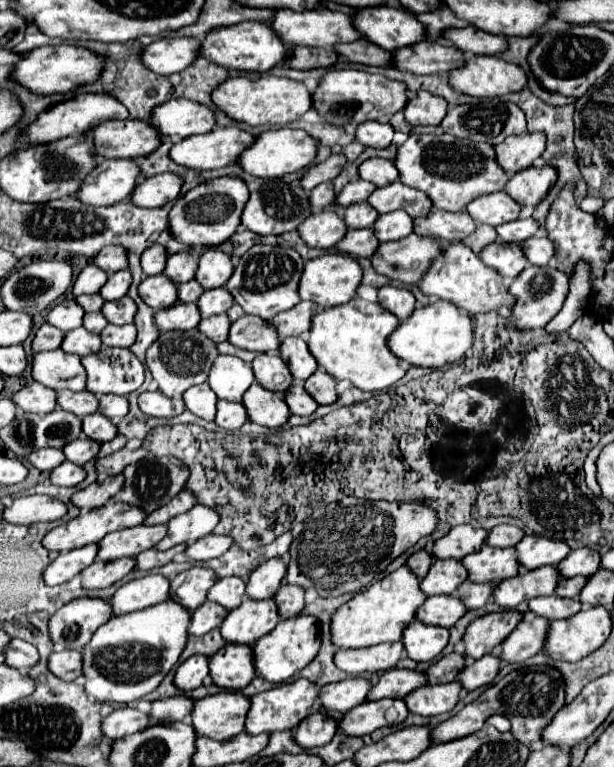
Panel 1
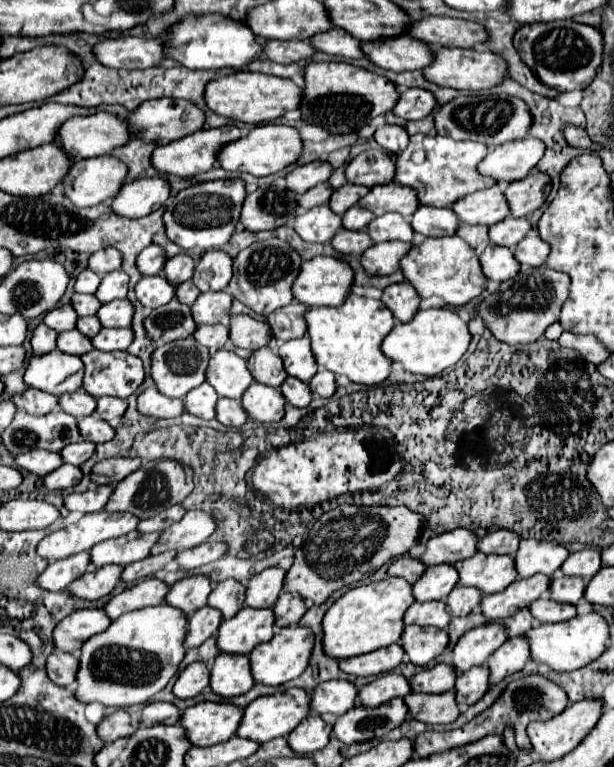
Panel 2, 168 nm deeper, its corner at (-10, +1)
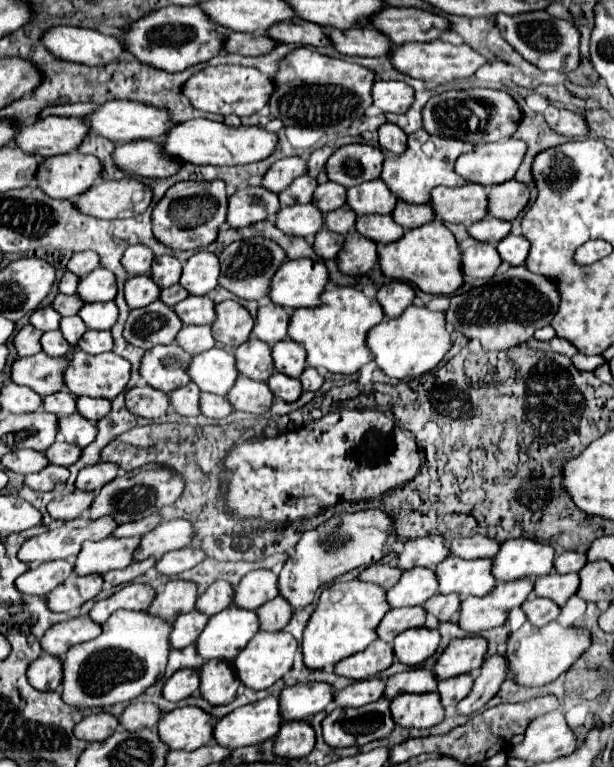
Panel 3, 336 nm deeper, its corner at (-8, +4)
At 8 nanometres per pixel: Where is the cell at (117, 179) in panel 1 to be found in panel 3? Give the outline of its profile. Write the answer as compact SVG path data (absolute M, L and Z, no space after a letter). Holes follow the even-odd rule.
M68 152L50 156L40 162L38 186L58 200L76 200L82 192L88 192L102 176L102 162L96 156Z

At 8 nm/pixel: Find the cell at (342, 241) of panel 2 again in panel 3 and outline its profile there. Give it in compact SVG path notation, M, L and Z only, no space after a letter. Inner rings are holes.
M322 228L322 232L318 232L316 240L314 240L314 248L318 252L320 258L328 260L328 258L336 258L338 252L344 246L344 236L342 234L334 234L328 228Z

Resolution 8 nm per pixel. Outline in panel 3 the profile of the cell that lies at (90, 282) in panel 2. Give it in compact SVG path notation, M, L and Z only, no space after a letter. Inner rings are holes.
M66 272L64 276L62 276L62 280L60 280L60 292L62 294L76 294L76 290L78 290L78 284L80 284L80 276L76 276L76 274L72 274L72 272Z

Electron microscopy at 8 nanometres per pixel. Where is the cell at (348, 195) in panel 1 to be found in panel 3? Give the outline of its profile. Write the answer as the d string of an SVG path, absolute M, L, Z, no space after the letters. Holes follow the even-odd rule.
M334 182L320 184L314 192L312 204L316 204L324 214L328 214L346 204L346 188L342 184L334 184Z

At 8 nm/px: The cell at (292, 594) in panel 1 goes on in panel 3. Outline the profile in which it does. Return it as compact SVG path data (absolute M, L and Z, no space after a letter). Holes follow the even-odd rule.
M276 596L274 600L266 602L256 612L260 616L260 630L268 630L268 632L284 630L284 626L292 618L292 606L282 596Z

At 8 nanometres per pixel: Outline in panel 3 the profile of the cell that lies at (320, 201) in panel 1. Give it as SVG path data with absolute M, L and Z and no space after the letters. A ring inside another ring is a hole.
M300 176L298 180L294 180L294 184L290 184L290 188L286 188L286 192L280 192L280 204L282 206L310 204L316 186L318 186L316 178Z

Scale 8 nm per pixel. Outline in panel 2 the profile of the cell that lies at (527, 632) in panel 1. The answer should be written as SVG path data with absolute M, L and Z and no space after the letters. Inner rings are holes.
M512 637L508 639L500 649L494 651L494 655L488 659L488 669L490 669L490 677L488 677L488 685L494 687L496 683L500 683L502 679L506 679L508 675L520 671L526 661L530 659L528 653L528 645L522 637Z

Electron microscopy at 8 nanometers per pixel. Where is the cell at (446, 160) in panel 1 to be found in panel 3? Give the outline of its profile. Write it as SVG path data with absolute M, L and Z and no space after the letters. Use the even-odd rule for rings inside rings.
M424 128L416 130L414 134L408 136L408 148L402 154L386 154L384 160L384 170L382 170L382 180L390 186L390 190L396 192L396 196L400 200L406 202L414 202L414 204L426 204L430 202L430 192L436 186L448 186L448 188L456 188L456 186L464 186L470 184L468 180L464 180L462 176L458 176L454 172L454 164L458 160L458 156L472 152L476 146L470 142L462 142L462 140L450 140L450 138L442 138L438 134L428 134Z

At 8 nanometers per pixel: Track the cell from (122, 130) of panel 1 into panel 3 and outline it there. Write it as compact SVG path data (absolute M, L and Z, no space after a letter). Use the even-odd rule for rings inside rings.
M48 116L32 124L18 128L16 144L26 152L34 152L40 158L58 156L78 150L88 136L88 124L82 118L60 118Z

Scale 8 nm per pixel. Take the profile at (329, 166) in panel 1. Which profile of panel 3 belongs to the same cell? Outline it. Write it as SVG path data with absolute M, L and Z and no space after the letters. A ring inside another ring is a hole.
M298 156L282 158L270 166L270 170L266 172L266 176L262 180L262 186L272 190L272 192L282 192L294 182L294 178L304 176L306 172L308 172L306 160L302 160Z

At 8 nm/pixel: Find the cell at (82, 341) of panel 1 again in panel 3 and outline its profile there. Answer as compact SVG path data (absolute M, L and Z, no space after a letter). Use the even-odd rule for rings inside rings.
M60 330L46 332L40 342L42 342L42 350L46 350L46 354L50 354L50 356L64 356L70 350L70 344L64 340Z

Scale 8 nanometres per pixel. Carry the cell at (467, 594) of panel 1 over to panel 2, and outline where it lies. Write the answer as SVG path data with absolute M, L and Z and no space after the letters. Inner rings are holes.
M456 587L452 595L448 595L446 599L446 607L452 617L464 617L478 605L480 605L480 591L476 591L474 587Z

